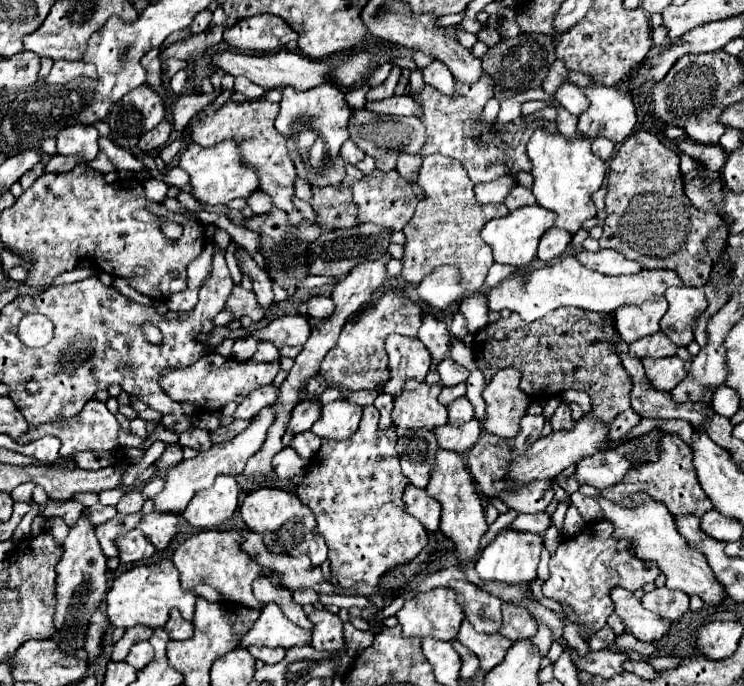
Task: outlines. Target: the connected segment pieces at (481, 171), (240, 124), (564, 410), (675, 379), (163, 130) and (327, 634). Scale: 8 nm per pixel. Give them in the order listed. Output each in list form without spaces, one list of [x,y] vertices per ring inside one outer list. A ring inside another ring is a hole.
[[[482,74],[474,84],[462,84],[462,82],[456,82],[456,84],[458,84],[458,96],[446,96],[438,92],[436,88],[430,88],[428,84],[418,94],[410,94],[414,102],[422,106],[422,112],[418,114],[418,118],[422,120],[426,128],[426,144],[422,146],[422,152],[414,156],[402,152],[402,156],[398,158],[396,170],[400,172],[400,176],[404,176],[412,184],[416,198],[420,200],[422,200],[422,188],[418,188],[416,176],[418,176],[418,168],[422,166],[422,156],[430,156],[438,152],[438,154],[446,154],[458,160],[460,164],[464,164],[472,184],[492,182],[502,176],[510,176],[512,180],[516,180],[520,172],[530,172],[530,158],[526,154],[526,142],[530,140],[534,128],[550,128],[550,132],[556,132],[556,122],[542,120],[542,118],[528,122],[524,116],[520,116],[506,124],[498,120],[484,122],[480,114],[484,110],[484,104],[492,98],[492,90],[494,90],[494,82],[488,74]],[[466,122],[476,124],[476,130],[472,136],[464,134]]]
[[[258,98],[252,102],[228,100],[220,108],[216,108],[214,104],[204,106],[200,110],[202,116],[198,116],[198,114],[192,116],[188,126],[190,126],[192,140],[204,148],[208,148],[210,144],[222,142],[222,140],[238,140],[238,144],[242,148],[242,160],[246,160],[246,164],[250,164],[250,168],[256,168],[256,172],[258,172],[260,190],[266,192],[272,198],[272,202],[288,214],[288,218],[294,226],[300,226],[300,222],[304,218],[292,204],[296,170],[290,160],[284,136],[274,128],[274,118],[278,116],[278,110],[280,110],[280,106],[268,102],[266,98]]]
[[[562,402],[560,406],[558,406],[558,410],[554,412],[554,416],[550,418],[550,424],[552,424],[552,428],[556,430],[556,432],[560,432],[560,430],[566,430],[566,428],[574,428],[574,418],[572,418],[572,412],[570,412],[570,406],[566,404],[566,402]]]
[[[676,356],[658,358],[658,360],[644,358],[642,364],[646,370],[646,378],[654,390],[672,392],[686,378],[684,360],[680,360]]]
[[[162,120],[162,122],[160,122],[156,128],[154,128],[154,130],[146,132],[146,136],[142,136],[142,138],[140,138],[140,142],[138,142],[138,148],[140,148],[140,150],[144,150],[144,152],[158,150],[158,148],[166,146],[170,132],[172,132],[172,126],[170,126],[170,122],[168,122],[168,120]]]
[[[315,610],[308,617],[314,623],[312,630],[314,648],[328,652],[344,648],[344,634],[342,634],[344,622],[340,620],[338,614],[332,614],[327,610]]]

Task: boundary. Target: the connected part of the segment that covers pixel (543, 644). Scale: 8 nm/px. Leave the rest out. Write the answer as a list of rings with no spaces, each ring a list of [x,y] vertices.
[[[540,626],[538,632],[536,632],[536,636],[532,638],[532,644],[538,648],[540,656],[546,656],[548,650],[550,650],[550,644],[552,644],[552,640],[550,640],[550,630],[548,630],[546,626]]]

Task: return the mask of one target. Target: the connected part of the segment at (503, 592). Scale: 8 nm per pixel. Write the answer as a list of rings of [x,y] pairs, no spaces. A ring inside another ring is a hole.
[[[438,450],[436,466],[434,466],[434,472],[432,472],[432,478],[430,478],[430,484],[428,484],[426,492],[428,492],[428,496],[436,498],[442,504],[440,532],[454,542],[458,566],[464,570],[468,582],[472,582],[478,588],[490,592],[492,596],[498,596],[502,602],[518,604],[518,600],[522,600],[522,596],[526,596],[526,592],[530,592],[530,584],[526,584],[526,588],[510,588],[510,584],[494,584],[494,582],[482,584],[482,580],[478,580],[478,574],[474,572],[474,564],[470,560],[478,554],[478,550],[480,550],[480,538],[488,532],[488,524],[486,524],[486,518],[484,518],[482,500],[476,494],[476,486],[472,482],[472,476],[470,476],[470,472],[466,470],[462,458],[456,452]]]

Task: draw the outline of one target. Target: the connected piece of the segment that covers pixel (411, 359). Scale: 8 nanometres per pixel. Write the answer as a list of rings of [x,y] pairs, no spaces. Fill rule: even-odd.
[[[390,334],[386,338],[386,352],[390,356],[390,374],[392,374],[392,378],[384,384],[386,394],[398,398],[402,394],[406,380],[410,378],[424,382],[432,358],[428,348],[420,340],[400,334]]]

